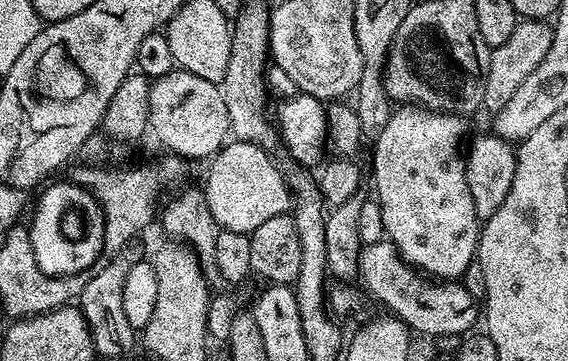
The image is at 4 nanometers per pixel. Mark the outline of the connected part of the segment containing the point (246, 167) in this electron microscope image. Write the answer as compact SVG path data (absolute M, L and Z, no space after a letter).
M234 139L212 157L209 177L203 183L207 206L218 229L251 233L267 218L284 216L291 208L291 189L286 173L277 169L270 153L246 140Z

